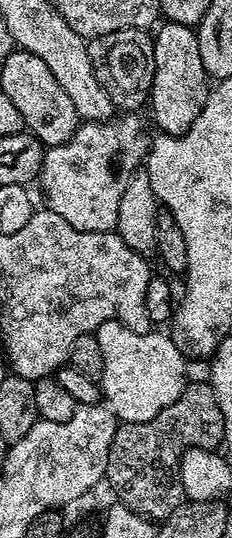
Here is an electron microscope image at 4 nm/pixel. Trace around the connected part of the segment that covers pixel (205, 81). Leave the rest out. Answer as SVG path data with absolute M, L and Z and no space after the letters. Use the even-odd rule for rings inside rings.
M165 22L153 36L153 53L155 74L148 107L153 108L153 120L164 135L181 136L191 126L191 122L199 118L211 87L210 77L205 75L203 58L199 58L199 38L193 28Z

